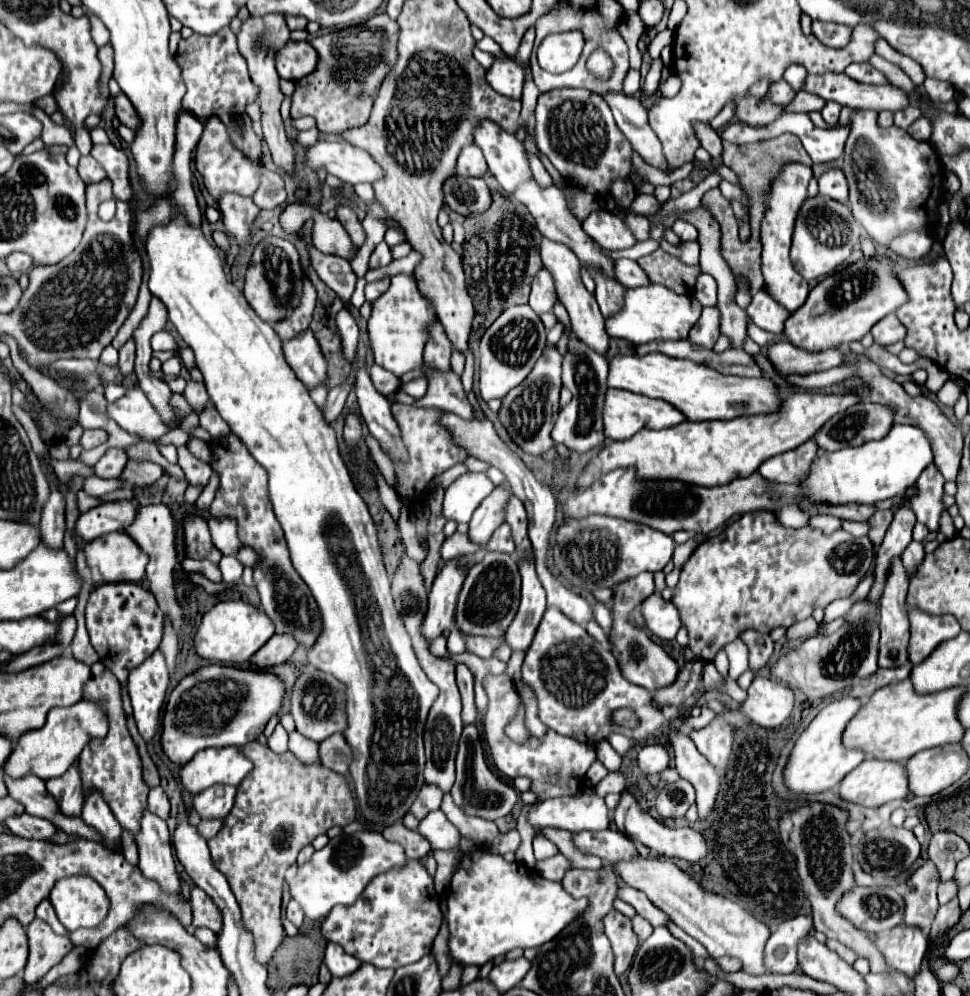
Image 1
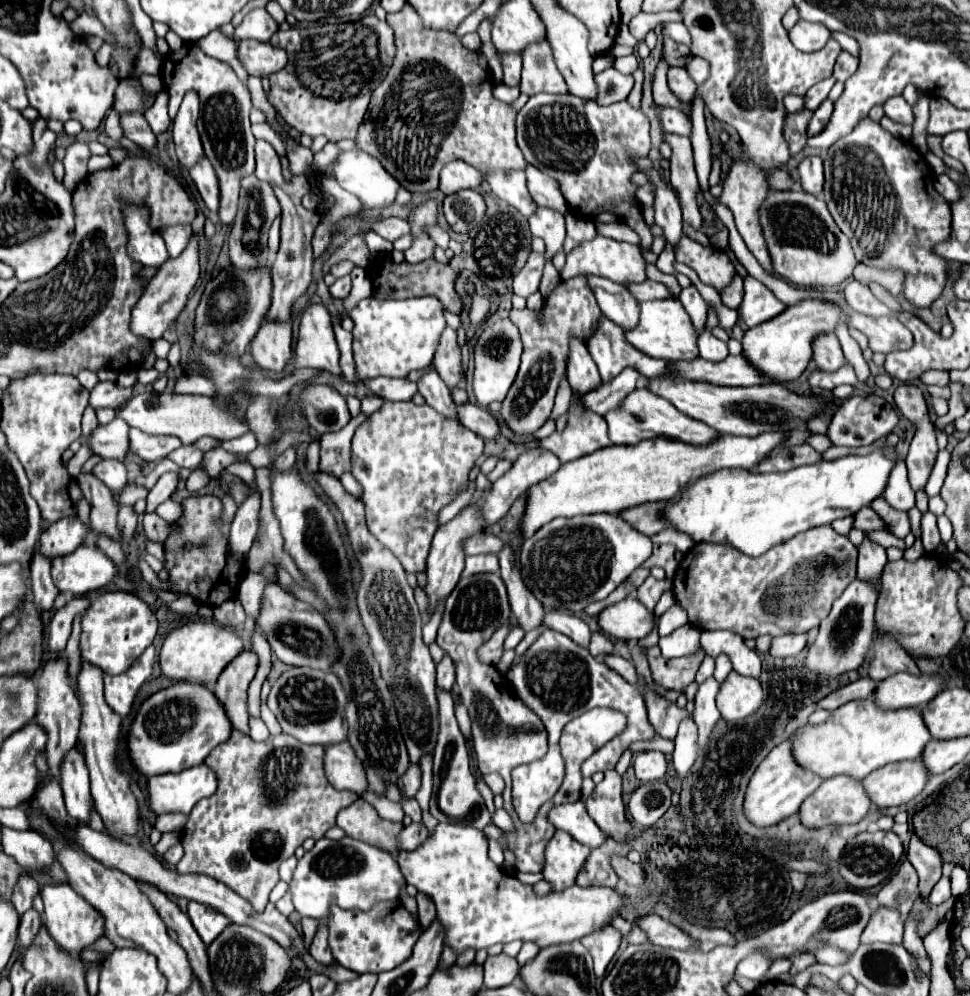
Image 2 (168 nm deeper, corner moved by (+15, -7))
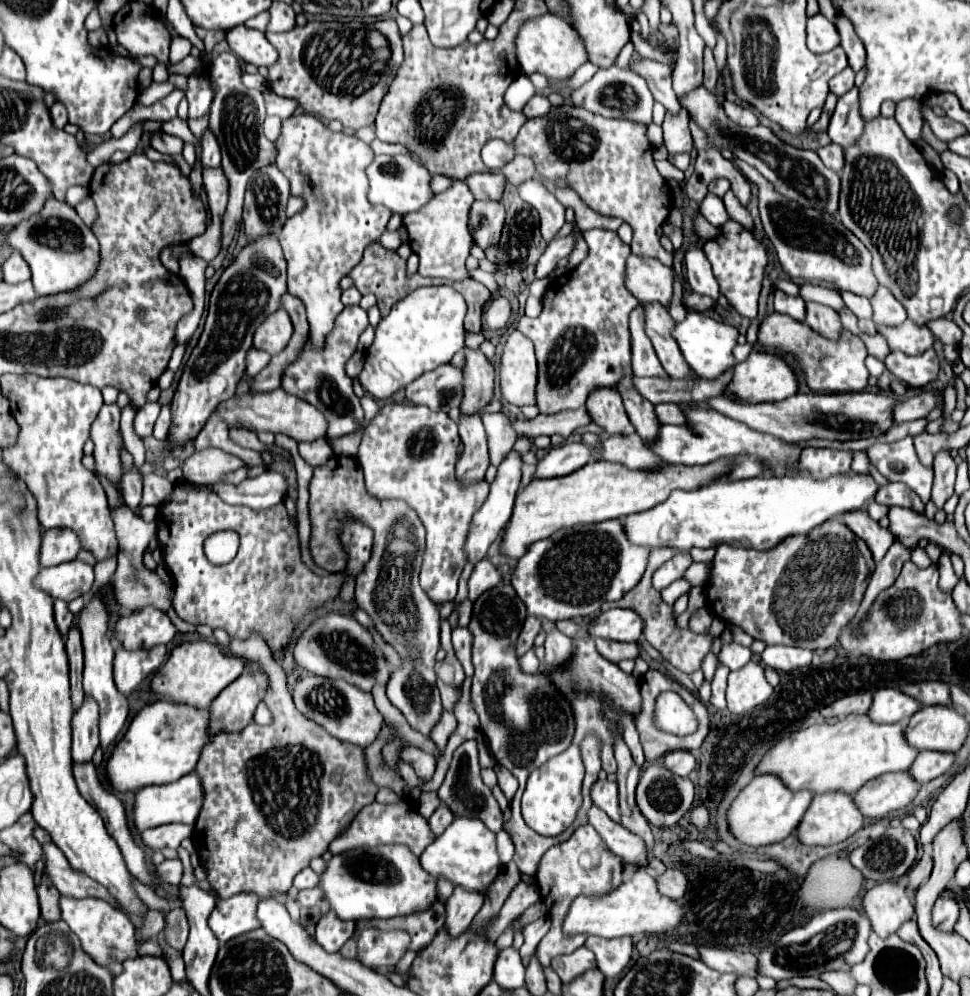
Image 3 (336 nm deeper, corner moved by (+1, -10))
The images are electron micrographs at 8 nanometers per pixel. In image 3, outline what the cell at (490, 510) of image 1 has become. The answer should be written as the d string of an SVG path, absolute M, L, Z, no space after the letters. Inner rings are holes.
M566 442L564 446L550 448L538 462L534 478L568 476L590 462L590 450L582 442Z

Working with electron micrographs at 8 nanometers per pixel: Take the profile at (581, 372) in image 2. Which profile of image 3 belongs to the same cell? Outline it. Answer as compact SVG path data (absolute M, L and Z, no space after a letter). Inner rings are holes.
M598 386L586 400L586 408L594 414L594 424L600 424L606 434L626 432L634 434L634 426L630 424L626 410L622 406L622 398L614 386Z

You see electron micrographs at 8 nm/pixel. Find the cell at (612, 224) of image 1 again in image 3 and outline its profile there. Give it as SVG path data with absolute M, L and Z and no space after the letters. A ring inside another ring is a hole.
M630 252L626 260L626 288L634 298L658 300L660 304L670 304L672 298L672 270L662 262Z

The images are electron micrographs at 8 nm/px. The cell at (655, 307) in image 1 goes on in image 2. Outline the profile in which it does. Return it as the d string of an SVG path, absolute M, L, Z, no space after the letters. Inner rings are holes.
M678 299L644 301L640 303L640 323L636 329L626 333L626 339L650 357L664 361L692 361L698 357L698 333L692 329L692 321Z

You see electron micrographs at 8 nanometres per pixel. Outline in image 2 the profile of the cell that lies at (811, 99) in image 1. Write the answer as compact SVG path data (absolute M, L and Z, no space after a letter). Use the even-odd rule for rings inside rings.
M828 77L828 79L824 79L824 81L820 81L820 83L816 83L810 91L808 91L808 95L806 95L806 107L808 109L818 109L818 105L828 97L828 93L830 93L830 89L834 87L834 83L836 83L836 79L834 77Z

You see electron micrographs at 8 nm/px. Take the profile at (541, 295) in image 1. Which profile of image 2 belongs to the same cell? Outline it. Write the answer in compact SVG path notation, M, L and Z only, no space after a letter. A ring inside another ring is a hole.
M532 251L526 265L520 269L520 273L514 277L514 293L528 297L534 291L538 291L540 285L540 277L542 277L542 269L544 269L544 257L542 253Z

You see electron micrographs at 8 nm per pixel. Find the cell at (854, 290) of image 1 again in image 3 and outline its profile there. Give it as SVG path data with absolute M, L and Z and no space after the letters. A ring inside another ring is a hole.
M752 350L744 362L734 366L734 388L730 388L732 392L726 392L726 396L742 396L742 400L784 400L796 394L798 386L798 376L782 354Z

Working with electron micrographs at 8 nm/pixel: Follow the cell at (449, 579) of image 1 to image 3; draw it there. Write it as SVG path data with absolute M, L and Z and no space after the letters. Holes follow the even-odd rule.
M510 450L508 456L498 466L498 474L496 474L496 480L490 484L490 494L488 494L486 502L482 504L482 508L474 514L474 518L470 522L470 530L468 530L468 536L466 536L466 542L464 542L466 560L470 564L476 564L476 562L480 562L486 556L490 544L500 536L500 532L508 524L508 520L512 516L512 510L514 510L516 494L520 490L520 468L522 468L520 454L514 452L514 450Z

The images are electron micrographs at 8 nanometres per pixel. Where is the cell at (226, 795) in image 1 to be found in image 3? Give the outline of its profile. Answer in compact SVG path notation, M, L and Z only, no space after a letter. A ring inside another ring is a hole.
M162 824L150 830L142 832L142 840L146 848L150 850L160 850L160 848L178 848L184 838L190 834L188 824Z

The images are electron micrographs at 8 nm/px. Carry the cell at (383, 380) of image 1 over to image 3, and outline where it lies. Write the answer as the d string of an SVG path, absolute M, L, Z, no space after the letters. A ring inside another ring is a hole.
M444 364L442 368L422 374L406 386L406 400L442 412L458 408L462 400L462 370Z

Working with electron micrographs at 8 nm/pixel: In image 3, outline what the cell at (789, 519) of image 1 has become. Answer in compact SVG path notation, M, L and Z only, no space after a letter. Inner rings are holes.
M796 474L796 476L756 476L746 480L716 480L714 484L696 488L696 490L676 490L670 500L650 508L646 512L626 516L626 534L634 544L650 544L650 548L670 546L680 552L688 552L690 548L716 548L718 544L728 544L734 548L756 548L770 550L776 548L790 536L806 534L814 530L818 524L824 524L842 514L862 510L866 502L870 502L878 484L870 474L836 474L824 480L814 480L812 476Z

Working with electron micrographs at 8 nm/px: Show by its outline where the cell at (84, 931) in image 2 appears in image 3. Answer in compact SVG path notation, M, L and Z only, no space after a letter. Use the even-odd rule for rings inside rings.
M60 896L60 912L62 912L62 920L70 926L70 930L80 938L82 950L100 966L106 966L114 972L114 976L118 976L118 972L122 972L122 962L128 958L136 956L136 938L134 938L134 924L132 920L120 912L118 908L114 908L112 904L108 904L106 900L100 898L70 898L70 896Z

